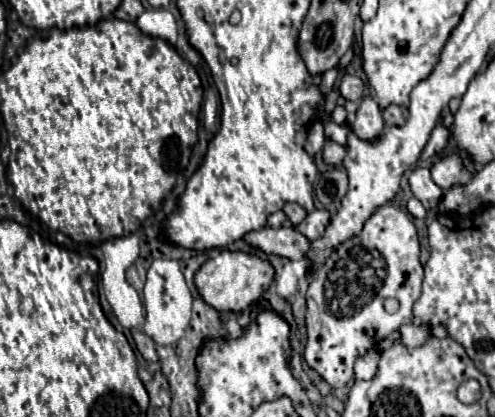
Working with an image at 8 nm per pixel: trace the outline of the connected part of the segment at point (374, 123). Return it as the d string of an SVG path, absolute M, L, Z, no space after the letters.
M372 96L362 98L356 118L352 122L352 132L362 140L374 140L382 132L382 128L384 128L384 118L376 100Z

